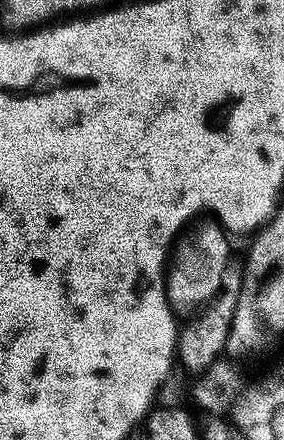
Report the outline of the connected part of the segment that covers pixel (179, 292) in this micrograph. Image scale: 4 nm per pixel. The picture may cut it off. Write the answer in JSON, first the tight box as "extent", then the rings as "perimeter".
{"extent":[164,216,228,318],"perimeter":[[[208,216],[203,218],[205,219],[199,219],[189,225],[177,239],[165,269],[164,291],[167,303],[178,318],[189,317],[198,312],[196,311],[198,307],[201,309],[209,303],[217,290],[219,292],[221,289],[222,276],[228,268],[225,258],[220,254],[215,254],[216,246],[222,240],[220,236],[222,228],[215,219]]]}

